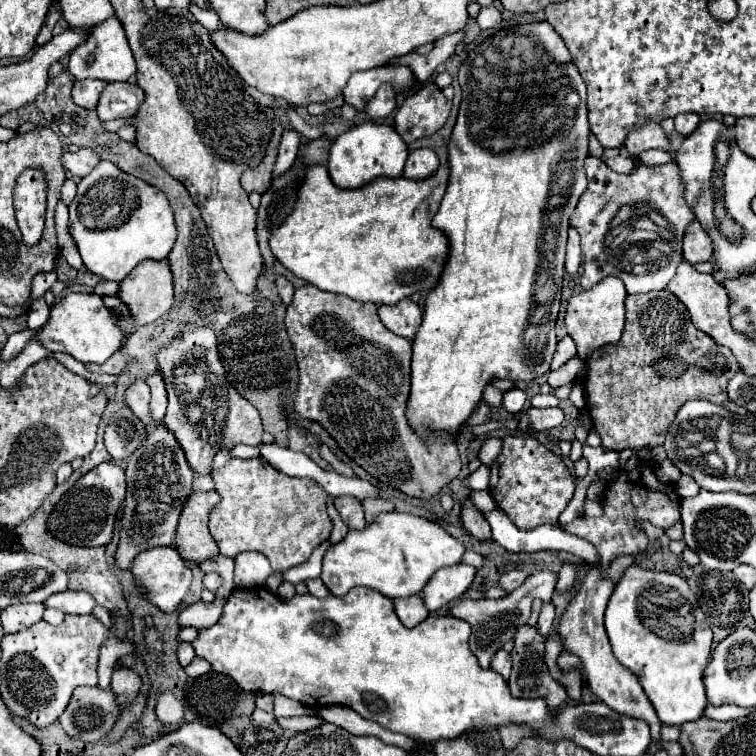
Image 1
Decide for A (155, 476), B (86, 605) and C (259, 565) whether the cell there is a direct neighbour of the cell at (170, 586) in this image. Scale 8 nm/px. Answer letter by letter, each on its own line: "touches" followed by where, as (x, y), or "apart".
A: touches (149, 549)
B: apart
C: apart

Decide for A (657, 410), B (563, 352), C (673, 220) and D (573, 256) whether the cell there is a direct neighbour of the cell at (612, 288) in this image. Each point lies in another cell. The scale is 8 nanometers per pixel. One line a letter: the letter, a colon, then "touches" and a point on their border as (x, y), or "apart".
A: touches (621, 333)
B: touches (574, 343)
C: touches (605, 277)
D: apart

